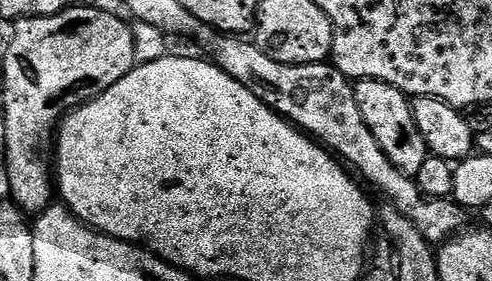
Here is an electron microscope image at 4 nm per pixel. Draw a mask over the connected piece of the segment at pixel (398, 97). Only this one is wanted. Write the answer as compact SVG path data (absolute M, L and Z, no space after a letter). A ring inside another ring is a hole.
M380 81L354 82L357 107L361 107L361 115L373 131L381 151L389 155L389 159L402 173L413 175L421 171L421 163L429 156L427 144L415 122L412 102L406 93L389 83Z

